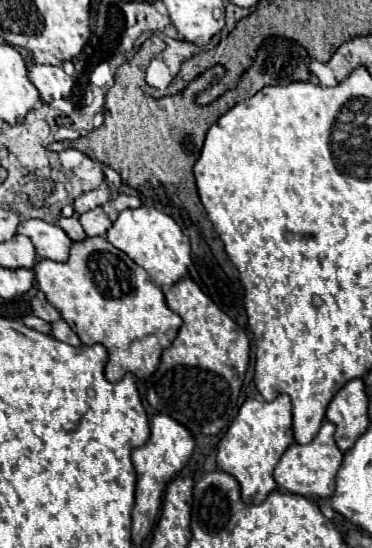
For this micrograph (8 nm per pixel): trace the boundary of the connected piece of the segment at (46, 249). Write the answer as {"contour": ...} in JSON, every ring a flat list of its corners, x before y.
{"contour":[[28,219,18,225,18,233,26,235,34,247,36,255,52,261,66,261,72,241,58,225,50,225,42,219]]}

